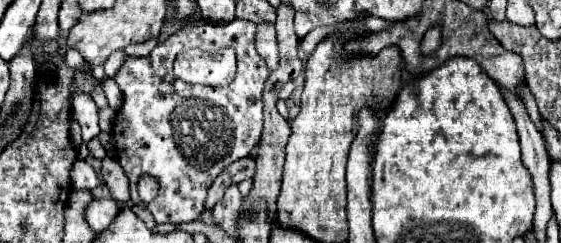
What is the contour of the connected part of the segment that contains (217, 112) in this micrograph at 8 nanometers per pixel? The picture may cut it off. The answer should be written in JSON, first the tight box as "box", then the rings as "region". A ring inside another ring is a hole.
{"box":[112,20,270,224],"region":[[[196,20],[186,24],[182,30],[174,32],[172,36],[168,36],[164,42],[158,42],[158,46],[148,56],[126,56],[122,68],[116,72],[114,80],[124,96],[122,108],[116,112],[114,128],[112,128],[112,136],[116,140],[114,144],[116,158],[130,180],[132,202],[142,208],[148,208],[156,222],[178,224],[178,222],[200,220],[206,206],[206,194],[214,178],[234,160],[252,154],[254,146],[258,144],[262,134],[262,90],[270,72],[266,68],[266,62],[262,62],[262,56],[256,52],[256,28],[258,26],[254,22],[246,22],[246,20],[232,20],[228,24]],[[190,48],[202,48],[202,50],[232,48],[236,52],[236,62],[238,62],[234,82],[230,82],[226,88],[216,90],[212,86],[194,86],[178,80],[172,72],[172,62],[176,54]],[[140,174],[150,174],[160,182],[158,196],[148,204],[140,202],[136,190],[136,182]]]}

